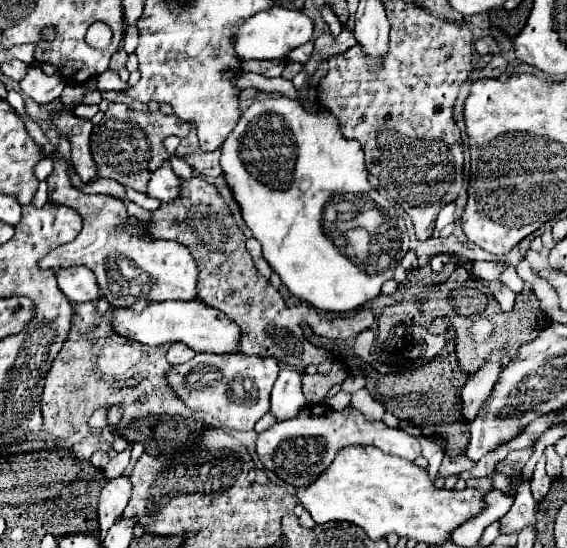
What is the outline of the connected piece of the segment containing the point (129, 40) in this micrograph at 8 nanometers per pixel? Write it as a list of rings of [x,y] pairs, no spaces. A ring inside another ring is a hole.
[[[128,25],[126,27],[126,35],[124,35],[124,41],[122,41],[122,47],[124,47],[124,51],[130,55],[130,53],[134,53],[134,49],[136,49],[136,43],[138,43],[138,33],[136,33],[136,27],[134,25]]]

